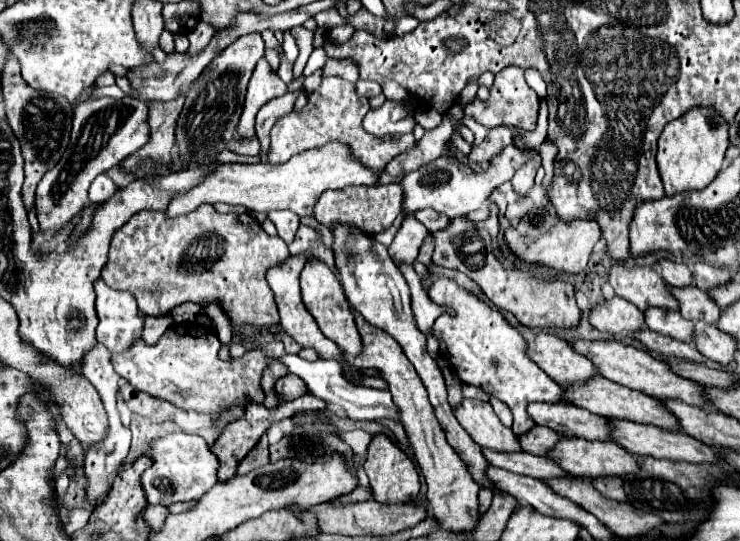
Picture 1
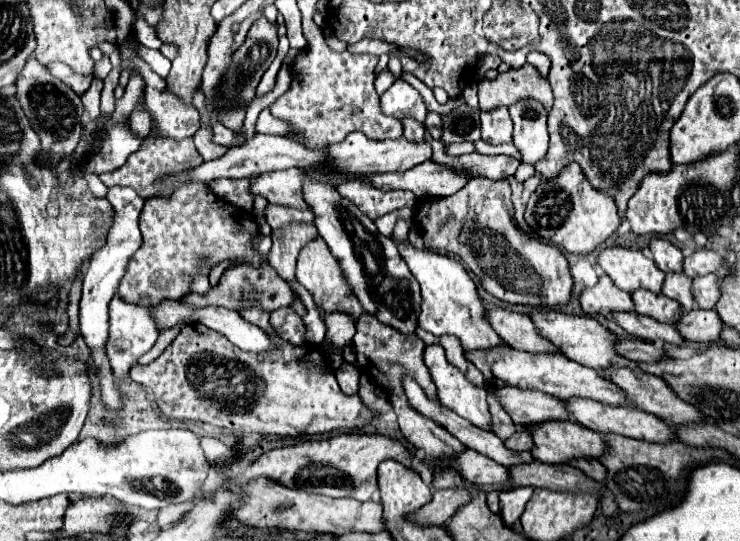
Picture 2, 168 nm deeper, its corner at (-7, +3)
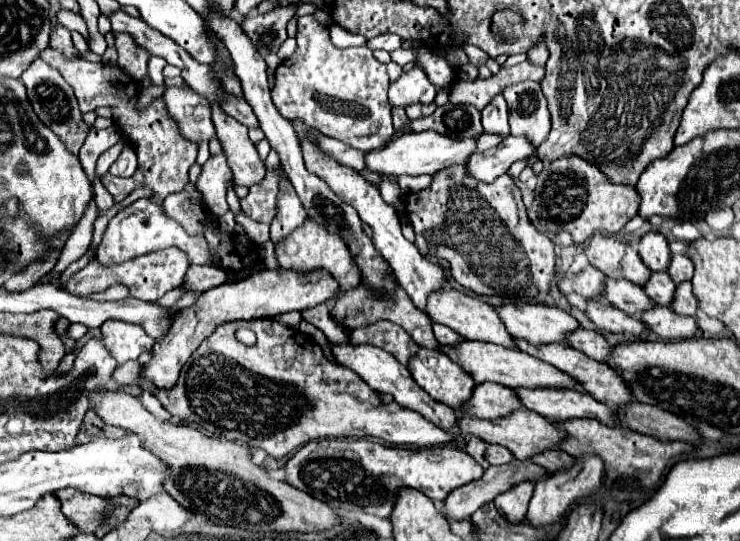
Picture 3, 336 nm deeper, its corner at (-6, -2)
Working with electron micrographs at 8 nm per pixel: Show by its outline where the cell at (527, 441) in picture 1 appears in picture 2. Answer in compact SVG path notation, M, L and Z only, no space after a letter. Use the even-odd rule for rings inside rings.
M520 428L516 430L506 442L504 442L510 450L522 452L522 450L532 450L532 432L528 428Z

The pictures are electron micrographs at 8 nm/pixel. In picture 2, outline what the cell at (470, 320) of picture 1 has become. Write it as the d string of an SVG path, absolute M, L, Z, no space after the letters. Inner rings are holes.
M412 244L398 246L402 258L406 260L410 272L416 276L422 288L422 312L418 318L418 326L426 332L440 336L440 334L454 334L460 338L464 352L472 350L486 350L494 346L508 346L494 328L488 324L486 306L478 294L476 282L468 276L460 262L450 256L442 256L430 250L418 250Z

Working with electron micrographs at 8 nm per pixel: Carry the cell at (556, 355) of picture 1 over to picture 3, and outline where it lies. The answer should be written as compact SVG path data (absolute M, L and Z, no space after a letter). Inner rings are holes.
M447 287L447 289L439 289L439 291L431 293L429 299L427 299L427 311L425 313L429 315L431 321L453 329L455 333L459 333L465 339L477 339L477 341L487 341L487 343L495 343L495 345L517 349L515 343L513 343L513 337L503 327L503 323L497 317L495 309L491 305L479 301L477 297L465 295L465 293L457 291L457 289Z

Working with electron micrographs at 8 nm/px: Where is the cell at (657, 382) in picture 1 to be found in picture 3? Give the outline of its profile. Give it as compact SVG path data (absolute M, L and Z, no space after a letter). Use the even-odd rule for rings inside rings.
M505 303L493 307L507 331L533 345L565 343L565 333L579 327L579 323L565 311L543 303Z

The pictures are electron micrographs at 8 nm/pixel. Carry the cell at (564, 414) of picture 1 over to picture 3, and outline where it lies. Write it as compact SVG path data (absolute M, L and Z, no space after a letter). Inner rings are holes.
M479 383L475 385L471 397L459 407L461 413L469 413L479 419L503 417L521 409L521 403L513 389L499 383Z

